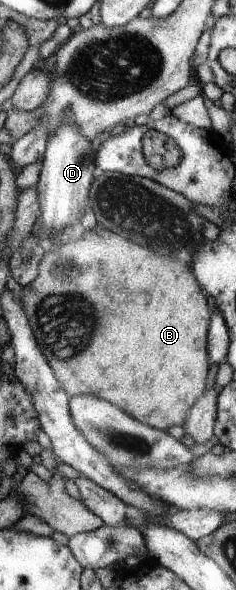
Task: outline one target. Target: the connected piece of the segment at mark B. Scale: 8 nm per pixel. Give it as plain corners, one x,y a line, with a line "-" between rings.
99,224
93,230
84,229
83,233
84,235
78,240
73,238
66,245
53,245
44,254
35,281
21,291
20,299
25,314
43,356
47,359
48,365
52,367
61,388
70,398
87,395
103,399
136,421
158,431
167,432
173,426
183,427
189,419
191,407
195,406
195,403
202,398
206,391
207,375
211,365
209,359
209,317
211,317
211,311
207,307
207,297
205,297
193,269
170,256
153,252
153,249
148,246
141,246
133,243
133,240
124,239

